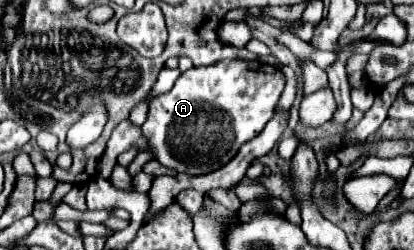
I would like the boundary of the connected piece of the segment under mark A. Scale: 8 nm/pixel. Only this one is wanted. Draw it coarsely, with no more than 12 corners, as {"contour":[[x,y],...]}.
{"contour":[[191,67],[141,129],[161,165],[211,173],[265,129],[283,71]]}

